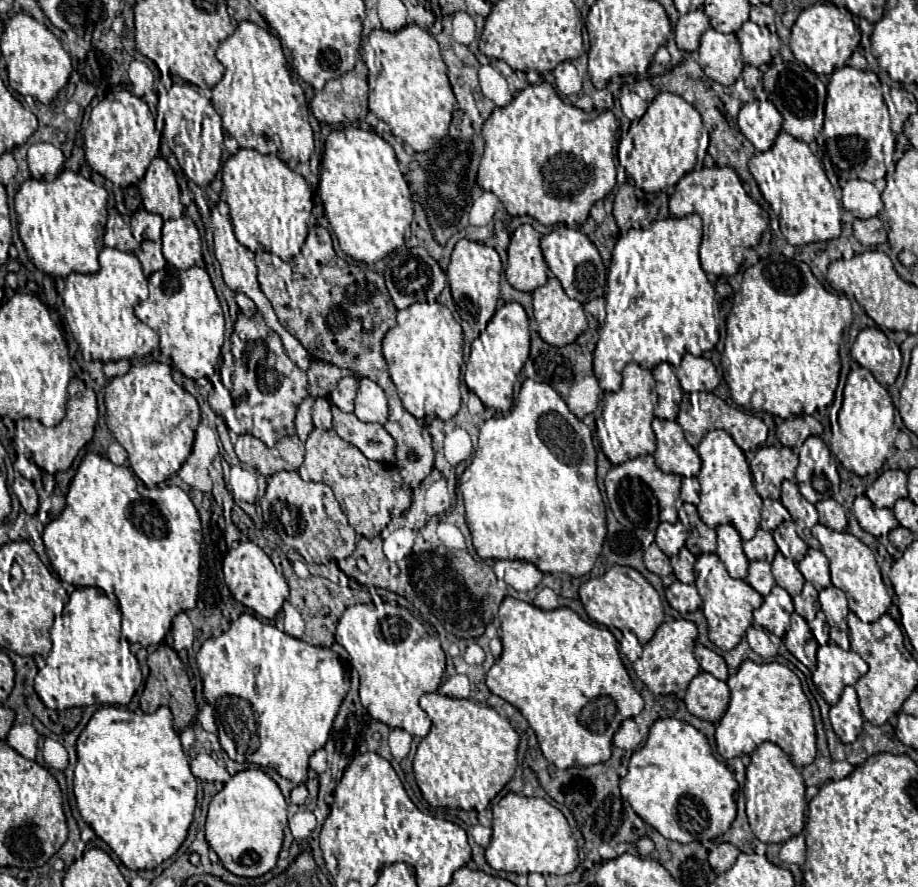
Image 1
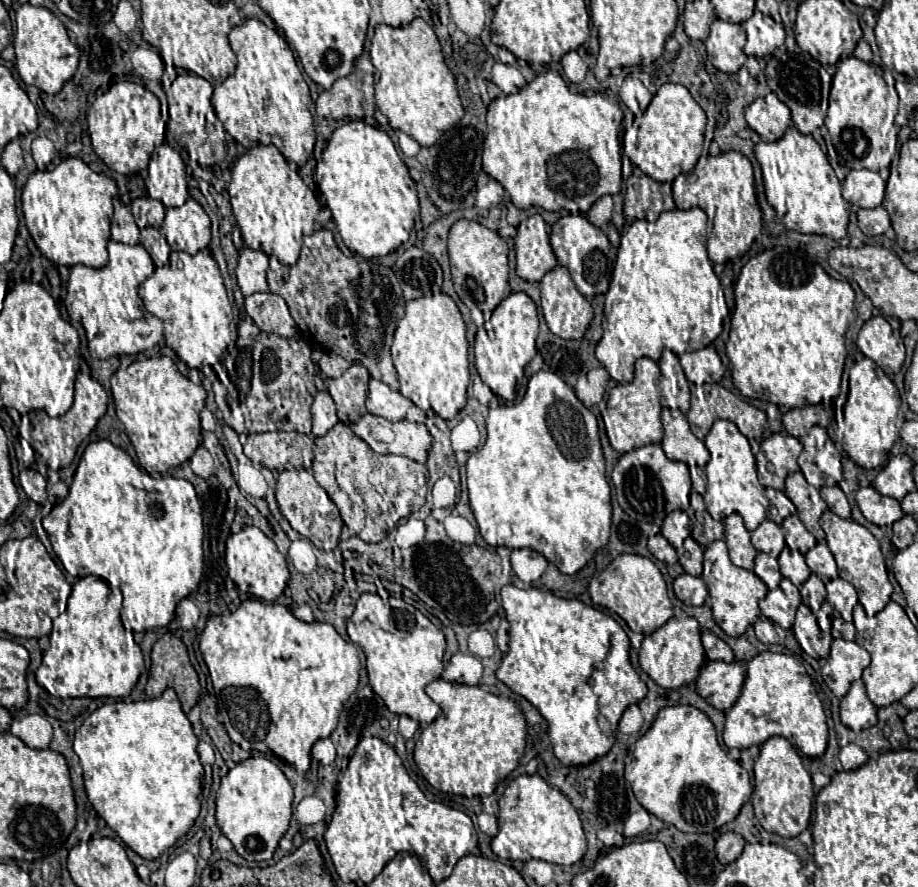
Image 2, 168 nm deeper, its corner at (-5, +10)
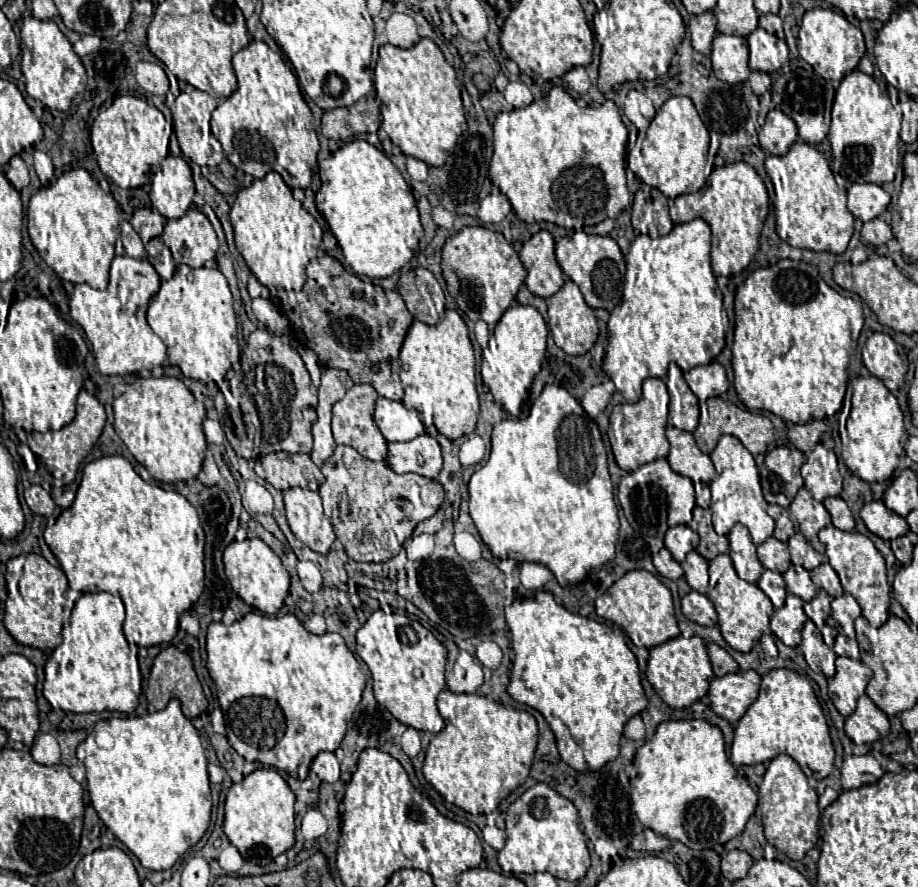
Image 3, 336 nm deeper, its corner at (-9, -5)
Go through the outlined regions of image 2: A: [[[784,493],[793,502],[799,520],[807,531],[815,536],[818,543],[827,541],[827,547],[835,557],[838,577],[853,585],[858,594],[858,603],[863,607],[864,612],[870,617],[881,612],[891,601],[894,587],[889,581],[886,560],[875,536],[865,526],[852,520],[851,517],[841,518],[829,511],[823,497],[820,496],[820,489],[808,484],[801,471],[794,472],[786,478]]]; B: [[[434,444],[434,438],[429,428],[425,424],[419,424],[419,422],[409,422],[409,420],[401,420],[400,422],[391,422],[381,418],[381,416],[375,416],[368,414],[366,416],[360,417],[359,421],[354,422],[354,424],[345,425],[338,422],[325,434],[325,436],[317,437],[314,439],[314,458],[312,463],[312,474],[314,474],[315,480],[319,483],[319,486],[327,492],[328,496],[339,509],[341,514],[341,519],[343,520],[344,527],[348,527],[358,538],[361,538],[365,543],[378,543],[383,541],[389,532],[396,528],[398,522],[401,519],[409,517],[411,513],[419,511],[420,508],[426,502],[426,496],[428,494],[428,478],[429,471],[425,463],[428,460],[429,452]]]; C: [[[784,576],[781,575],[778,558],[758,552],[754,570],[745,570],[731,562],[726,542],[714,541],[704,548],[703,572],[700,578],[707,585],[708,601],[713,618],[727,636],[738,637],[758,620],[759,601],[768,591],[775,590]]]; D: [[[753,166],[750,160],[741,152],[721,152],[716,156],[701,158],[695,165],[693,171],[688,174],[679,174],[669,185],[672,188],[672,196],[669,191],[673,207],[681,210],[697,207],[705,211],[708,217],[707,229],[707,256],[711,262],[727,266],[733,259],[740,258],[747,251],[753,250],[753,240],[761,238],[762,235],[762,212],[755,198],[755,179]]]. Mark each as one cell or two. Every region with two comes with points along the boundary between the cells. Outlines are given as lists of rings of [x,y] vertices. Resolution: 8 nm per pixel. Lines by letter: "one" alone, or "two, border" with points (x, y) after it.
A: two, border (827, 508), (819, 518), (825, 540)
B: two, border (348, 425), (352, 431), (376, 452), (404, 455), (424, 464)
C: two, border (751, 571), (766, 585), (768, 590)
D: one

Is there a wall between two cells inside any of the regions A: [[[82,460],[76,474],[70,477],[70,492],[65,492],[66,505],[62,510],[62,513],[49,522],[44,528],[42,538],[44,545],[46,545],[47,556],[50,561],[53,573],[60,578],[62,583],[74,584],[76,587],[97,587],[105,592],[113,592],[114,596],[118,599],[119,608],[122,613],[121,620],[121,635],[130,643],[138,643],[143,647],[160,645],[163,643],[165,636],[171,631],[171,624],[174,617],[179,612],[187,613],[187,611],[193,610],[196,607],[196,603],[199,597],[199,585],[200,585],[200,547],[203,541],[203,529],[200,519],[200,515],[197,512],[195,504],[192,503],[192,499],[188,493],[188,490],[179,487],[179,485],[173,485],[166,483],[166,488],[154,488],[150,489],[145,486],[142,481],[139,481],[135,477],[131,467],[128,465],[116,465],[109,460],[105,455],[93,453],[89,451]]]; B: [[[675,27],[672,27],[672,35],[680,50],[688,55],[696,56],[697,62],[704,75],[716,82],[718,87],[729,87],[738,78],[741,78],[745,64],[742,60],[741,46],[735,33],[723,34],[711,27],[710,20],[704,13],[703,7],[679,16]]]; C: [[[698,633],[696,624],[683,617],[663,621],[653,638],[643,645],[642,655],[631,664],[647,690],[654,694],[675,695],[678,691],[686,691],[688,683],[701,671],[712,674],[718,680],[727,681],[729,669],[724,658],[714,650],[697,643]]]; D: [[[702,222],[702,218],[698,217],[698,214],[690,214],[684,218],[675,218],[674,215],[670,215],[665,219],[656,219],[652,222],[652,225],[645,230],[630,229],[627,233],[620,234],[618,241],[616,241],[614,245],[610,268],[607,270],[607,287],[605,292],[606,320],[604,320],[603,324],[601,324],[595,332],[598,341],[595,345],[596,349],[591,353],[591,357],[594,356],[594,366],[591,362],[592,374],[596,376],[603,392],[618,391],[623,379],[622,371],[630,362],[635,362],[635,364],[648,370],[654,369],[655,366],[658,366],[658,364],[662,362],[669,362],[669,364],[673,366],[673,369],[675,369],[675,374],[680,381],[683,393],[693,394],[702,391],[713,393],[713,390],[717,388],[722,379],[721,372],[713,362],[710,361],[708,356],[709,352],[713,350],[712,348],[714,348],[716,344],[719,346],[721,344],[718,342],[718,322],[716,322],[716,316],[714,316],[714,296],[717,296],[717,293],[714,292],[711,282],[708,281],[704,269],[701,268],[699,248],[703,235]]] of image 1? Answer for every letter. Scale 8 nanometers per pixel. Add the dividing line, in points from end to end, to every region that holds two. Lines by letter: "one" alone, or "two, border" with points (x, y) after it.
A: one
B: two, border (711, 27), (700, 37), (695, 54)
C: two, border (697, 643), (694, 646), (693, 655), (701, 670)
D: two, border (707, 355), (697, 356), (688, 352), (675, 369)

